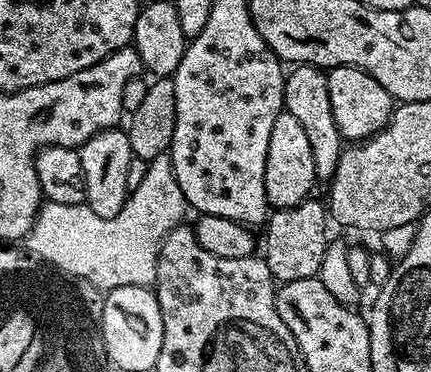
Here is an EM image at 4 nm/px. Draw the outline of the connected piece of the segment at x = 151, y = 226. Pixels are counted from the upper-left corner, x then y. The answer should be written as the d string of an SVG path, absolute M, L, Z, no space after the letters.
M168 155L157 157L148 162L146 174L139 185L130 189L129 198L123 203L119 215L111 219L103 219L95 215L88 205L64 205L46 200L37 213L35 223L29 236L24 238L23 245L34 258L40 259L46 266L56 267L71 277L82 277L96 285L102 291L110 291L119 287L132 285L152 286L157 279L157 252L161 241L172 229L186 220L187 202L179 187L179 179L175 179L173 164Z

